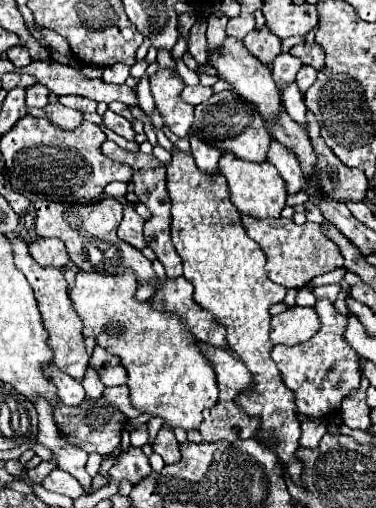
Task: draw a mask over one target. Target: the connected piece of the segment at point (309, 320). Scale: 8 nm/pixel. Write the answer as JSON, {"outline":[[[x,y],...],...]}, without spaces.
{"outline":[[[291,308],[271,318],[271,342],[293,346],[309,340],[319,328],[315,308]]]}

